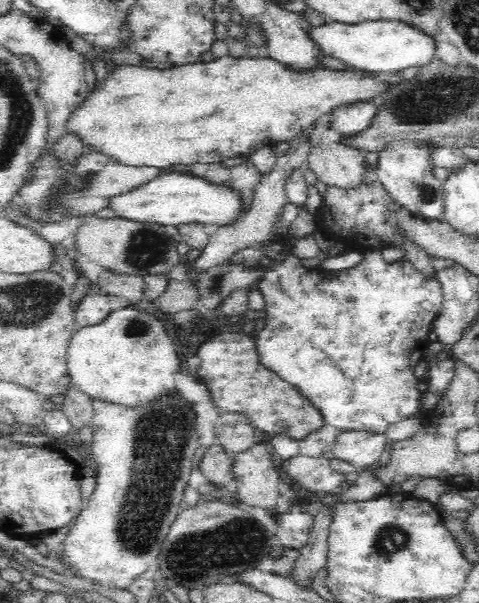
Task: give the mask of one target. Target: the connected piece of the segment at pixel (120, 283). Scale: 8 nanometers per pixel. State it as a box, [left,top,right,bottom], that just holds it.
[95,267,143,304]

